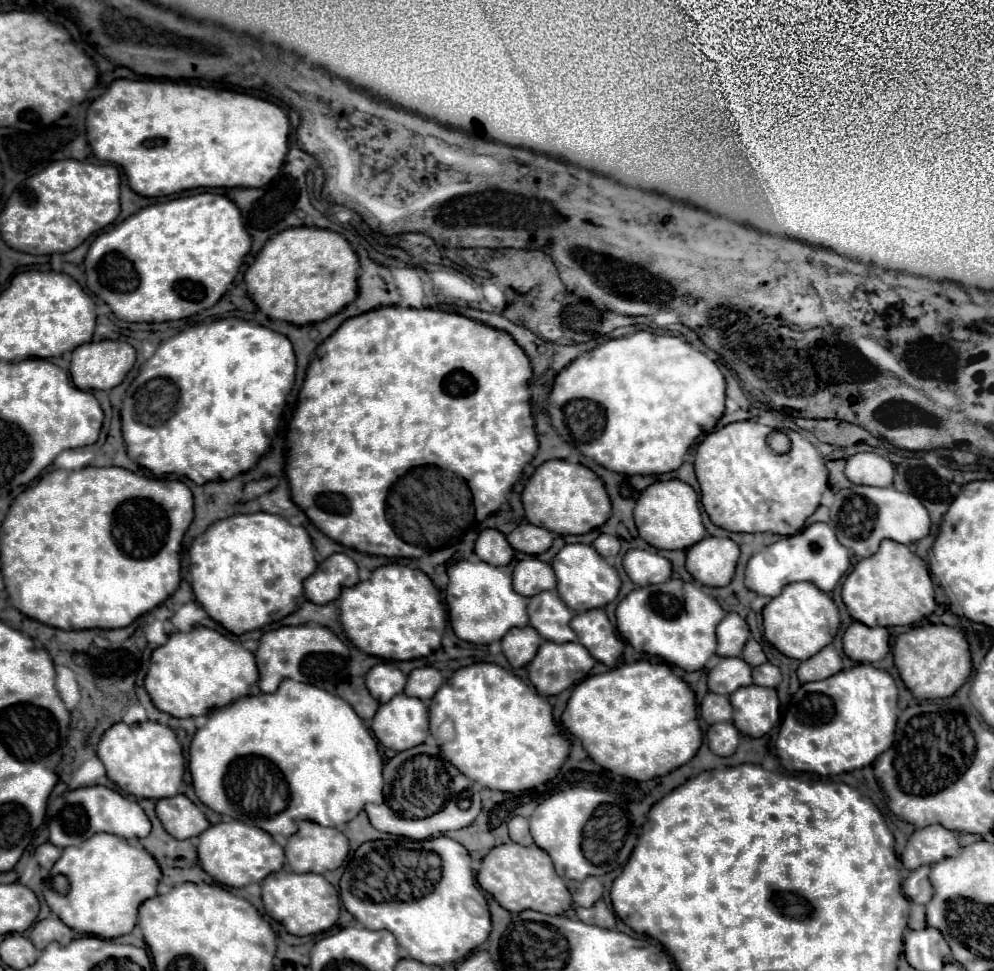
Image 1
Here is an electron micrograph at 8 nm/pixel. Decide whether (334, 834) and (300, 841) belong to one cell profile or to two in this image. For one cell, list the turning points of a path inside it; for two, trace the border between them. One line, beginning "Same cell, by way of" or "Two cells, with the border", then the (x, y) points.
Same cell, by way of (307, 845)

